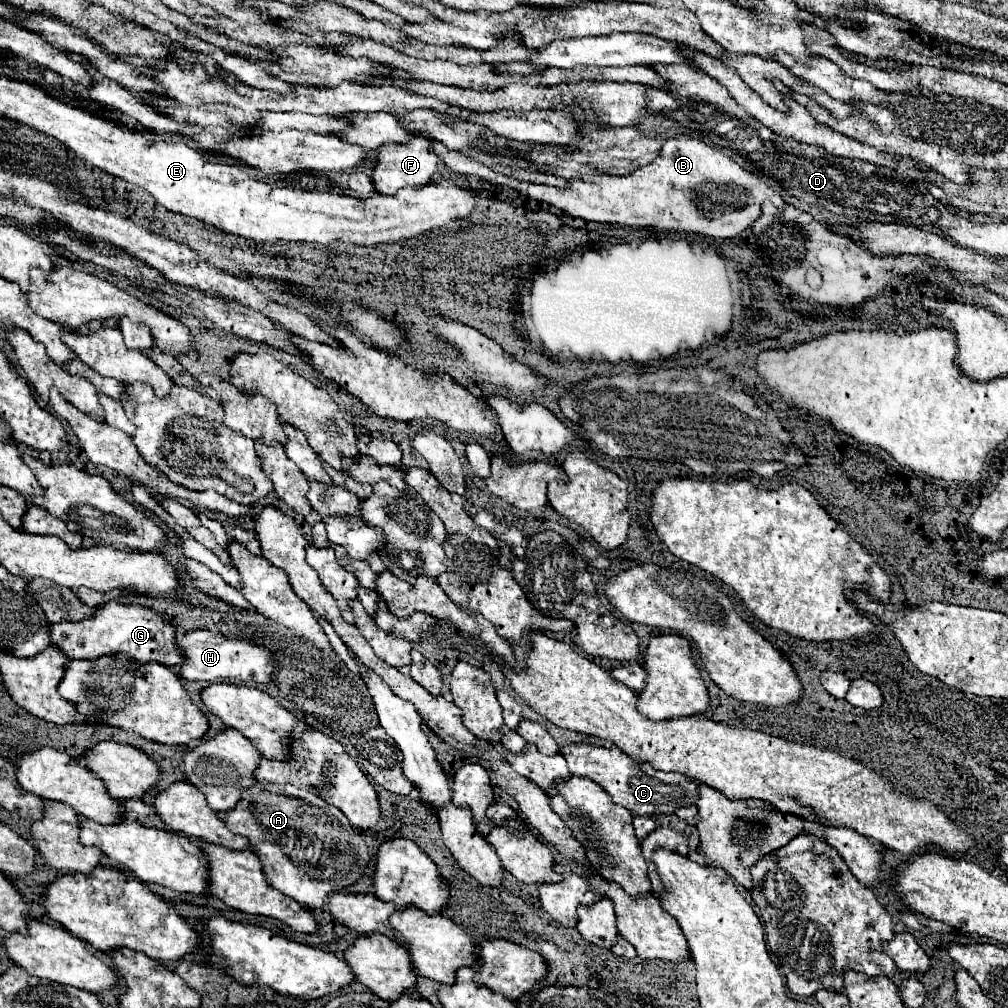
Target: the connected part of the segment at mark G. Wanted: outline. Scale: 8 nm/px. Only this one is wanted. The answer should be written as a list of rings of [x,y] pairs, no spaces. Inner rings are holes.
[[[108,602],[104,606],[94,608],[96,612],[92,614],[92,618],[82,618],[80,622],[58,622],[58,624],[50,624],[50,644],[56,646],[60,652],[64,652],[70,660],[72,658],[98,658],[104,654],[126,654],[128,658],[134,658],[136,662],[160,662],[166,666],[176,666],[182,660],[180,648],[176,646],[176,632],[172,628],[172,624],[154,608],[144,608],[144,606],[136,606],[136,604],[118,604],[118,602]]]

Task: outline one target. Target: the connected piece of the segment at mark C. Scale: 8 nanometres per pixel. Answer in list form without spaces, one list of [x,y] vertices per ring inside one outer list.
[[[570,744],[568,748],[560,750],[568,762],[568,768],[574,776],[590,778],[592,782],[600,784],[610,796],[612,802],[626,806],[632,814],[638,816],[662,816],[674,814],[682,806],[696,806],[700,800],[698,784],[682,774],[676,772],[660,772],[648,764],[634,762],[628,754],[620,752],[620,748],[610,746],[586,746],[586,744]]]

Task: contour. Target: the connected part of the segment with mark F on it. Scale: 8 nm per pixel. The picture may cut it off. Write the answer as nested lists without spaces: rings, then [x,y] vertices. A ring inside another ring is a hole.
[[[416,136],[406,144],[384,144],[378,152],[378,164],[372,174],[374,188],[384,196],[396,194],[400,188],[406,188],[406,186],[420,188],[430,182],[432,174],[436,172],[436,166],[438,166],[438,158],[436,154],[430,154],[430,144],[426,136]]]

